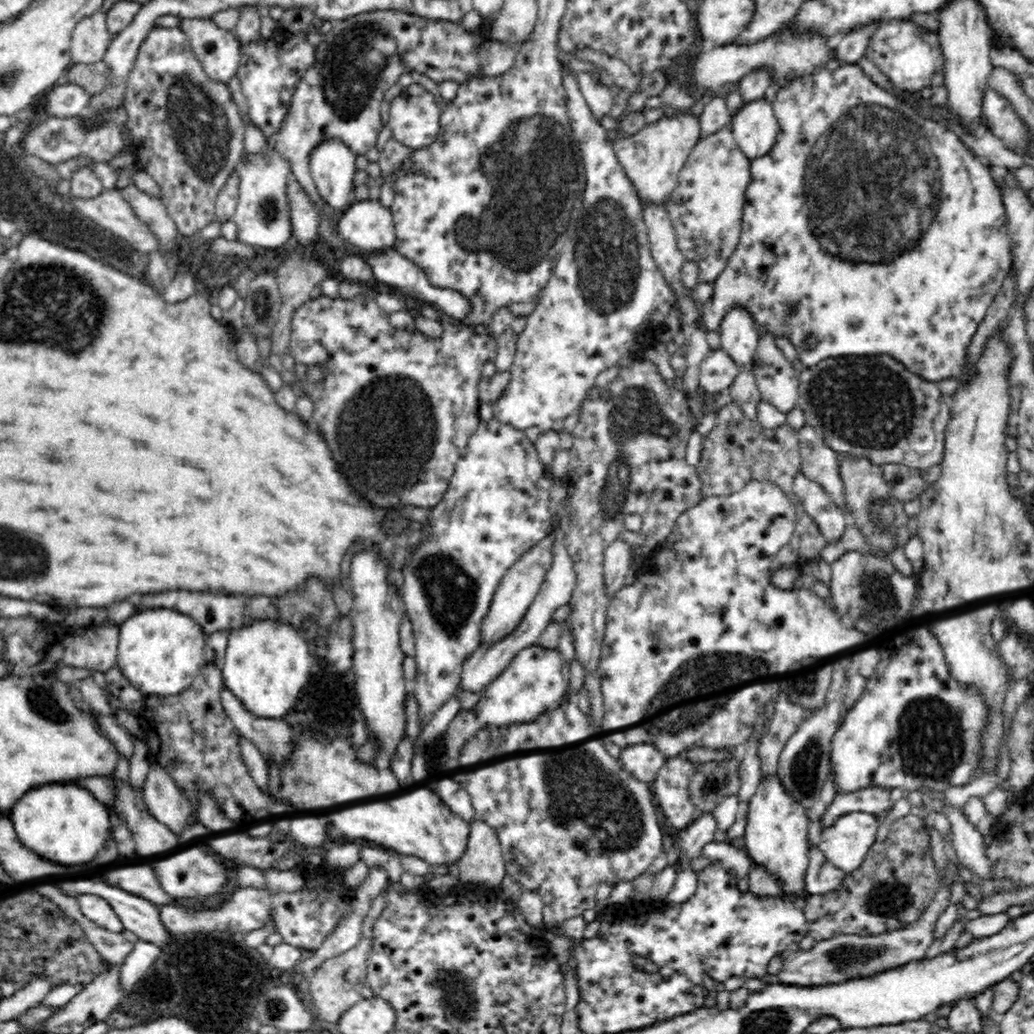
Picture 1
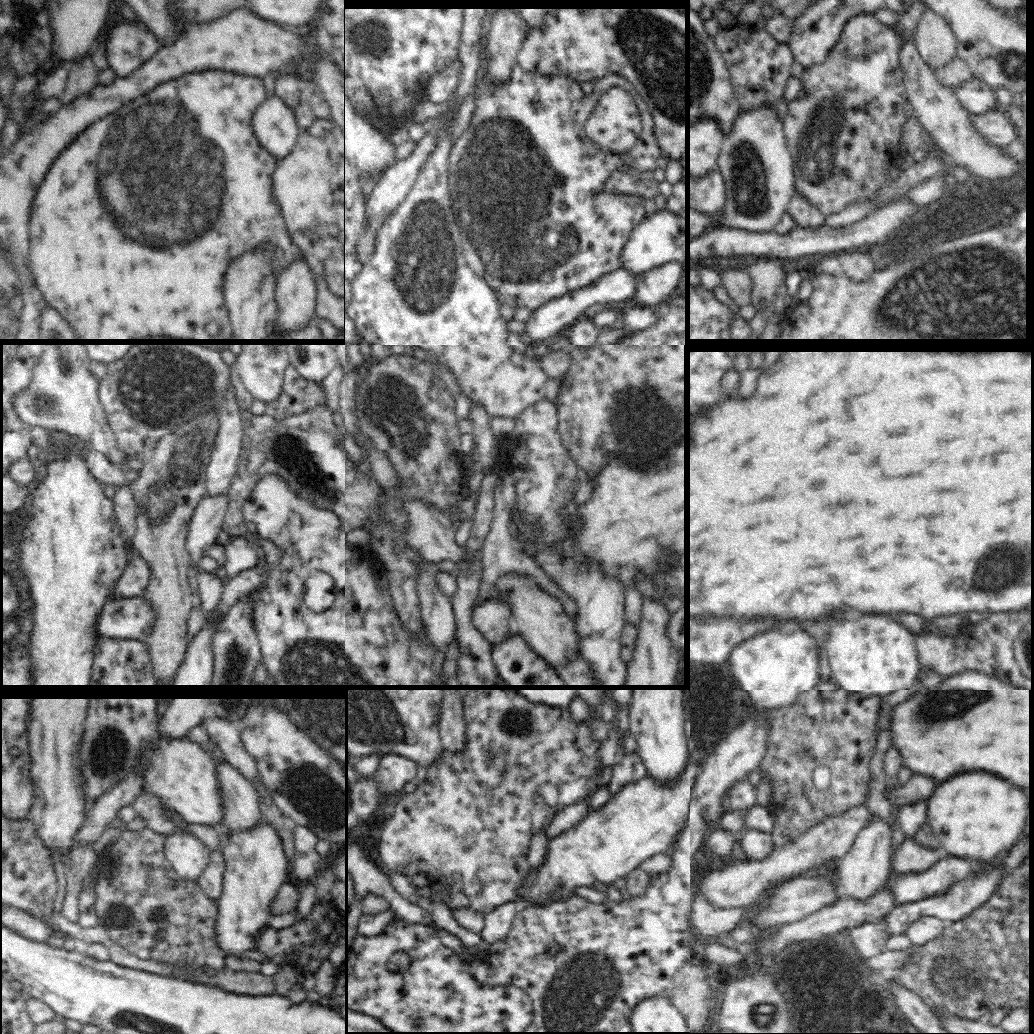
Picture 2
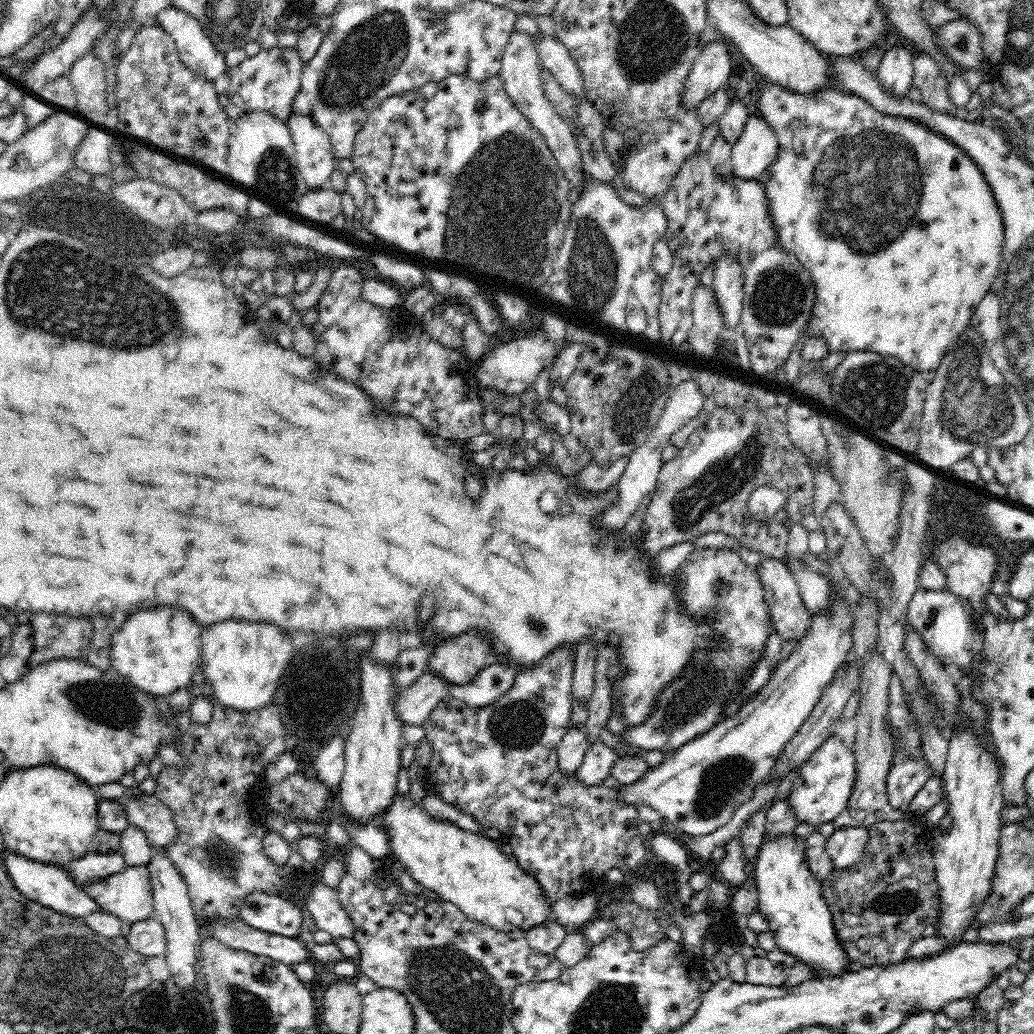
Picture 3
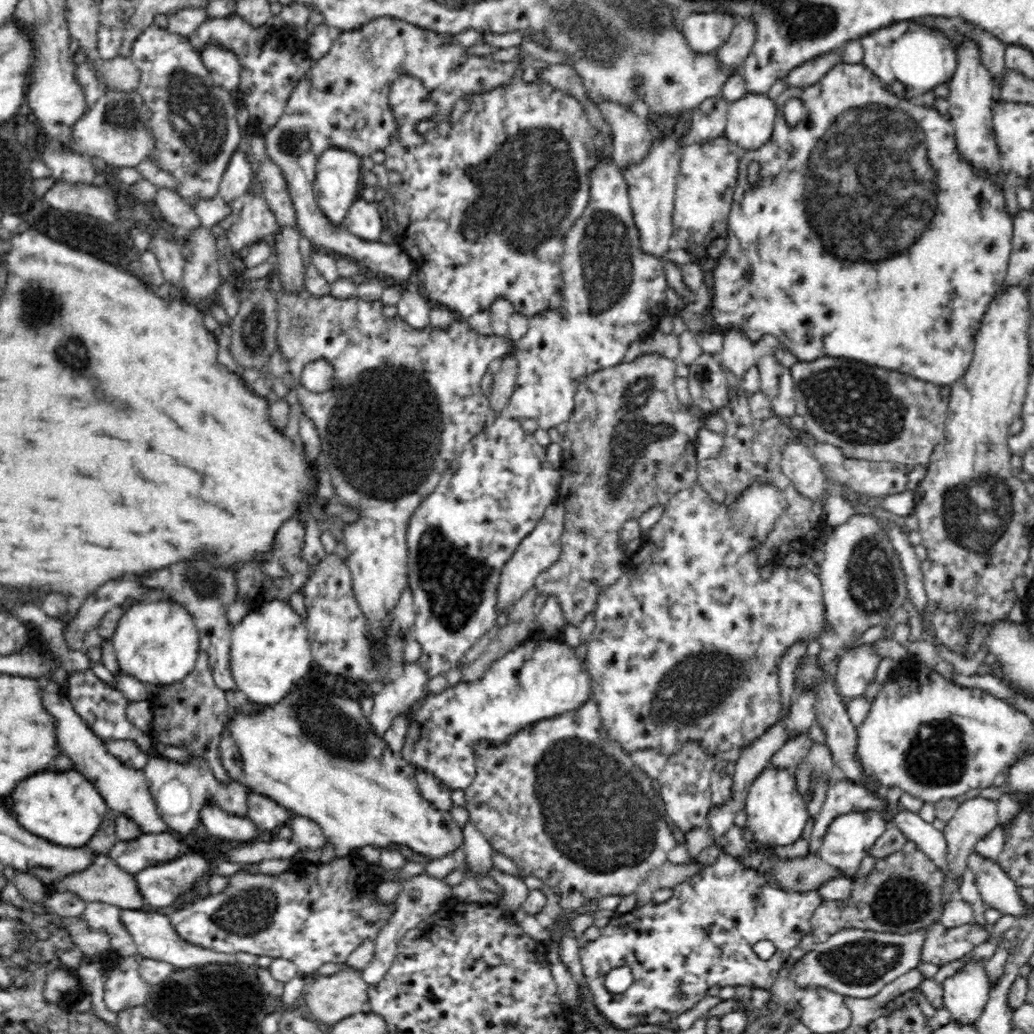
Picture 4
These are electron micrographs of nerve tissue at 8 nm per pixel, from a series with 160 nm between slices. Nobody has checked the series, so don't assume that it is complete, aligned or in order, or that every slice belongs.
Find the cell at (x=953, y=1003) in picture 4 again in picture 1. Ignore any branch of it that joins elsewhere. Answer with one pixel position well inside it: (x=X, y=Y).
(x=966, y=1018)

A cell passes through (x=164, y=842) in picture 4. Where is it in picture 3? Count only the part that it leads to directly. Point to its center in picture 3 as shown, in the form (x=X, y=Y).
(x=95, y=866)

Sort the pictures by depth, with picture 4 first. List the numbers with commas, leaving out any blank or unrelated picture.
4, 1, 2, 3

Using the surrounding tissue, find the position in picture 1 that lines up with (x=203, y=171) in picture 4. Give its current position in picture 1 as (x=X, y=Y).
(x=204, y=173)

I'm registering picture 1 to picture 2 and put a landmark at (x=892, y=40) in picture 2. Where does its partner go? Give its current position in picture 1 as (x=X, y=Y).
(x=133, y=47)

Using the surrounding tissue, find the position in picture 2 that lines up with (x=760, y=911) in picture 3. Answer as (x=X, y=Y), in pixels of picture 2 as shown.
(x=276, y=924)

